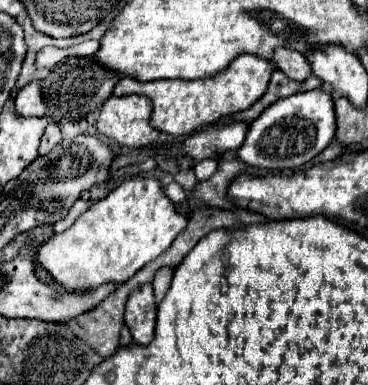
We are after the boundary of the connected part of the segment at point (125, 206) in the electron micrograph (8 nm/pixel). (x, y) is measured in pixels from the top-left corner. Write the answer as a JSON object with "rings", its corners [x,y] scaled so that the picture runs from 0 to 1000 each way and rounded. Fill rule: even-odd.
{"rings":[[[356,462],[296,499],[280,519],[264,519],[226,551],[177,603],[139,613],[106,649],[101,649],[101,686],[182,758],[215,753],[258,753],[274,738],[307,732],[334,738],[367,717],[394,686],[421,675],[438,655],[448,655],[476,613],[508,587],[508,561],[481,556],[476,530],[443,504],[438,478],[416,462]]]}

